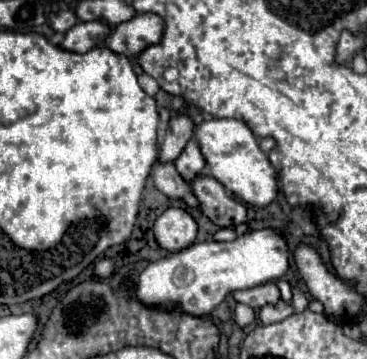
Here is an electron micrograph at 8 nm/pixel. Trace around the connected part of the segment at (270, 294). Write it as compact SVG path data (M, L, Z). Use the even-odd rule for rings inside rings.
M266 282L266 284L260 284L260 286L248 288L248 290L234 292L234 300L242 302L242 304L248 304L254 310L260 310L266 304L278 302L280 300L280 290L274 282Z

